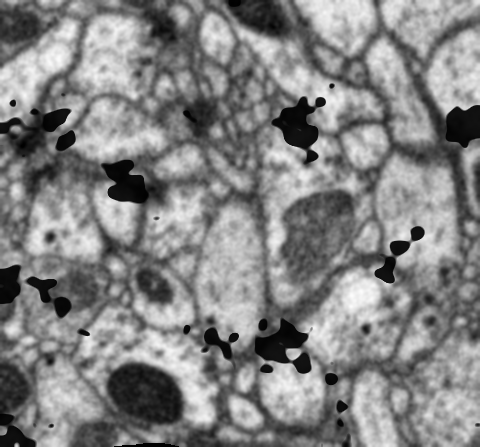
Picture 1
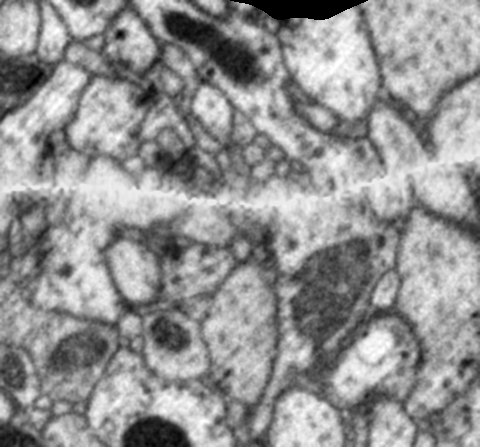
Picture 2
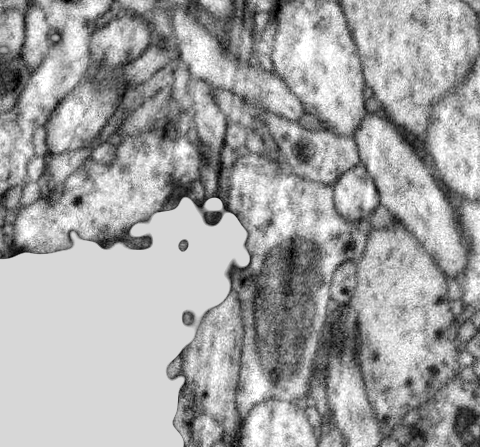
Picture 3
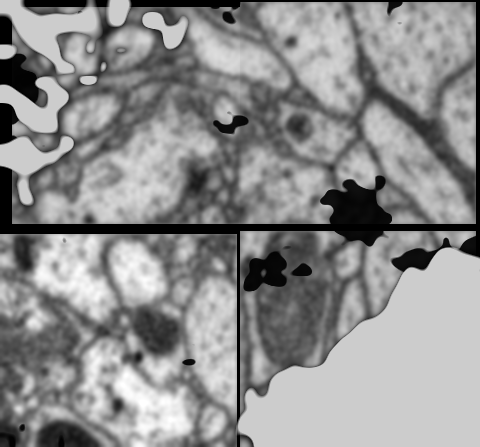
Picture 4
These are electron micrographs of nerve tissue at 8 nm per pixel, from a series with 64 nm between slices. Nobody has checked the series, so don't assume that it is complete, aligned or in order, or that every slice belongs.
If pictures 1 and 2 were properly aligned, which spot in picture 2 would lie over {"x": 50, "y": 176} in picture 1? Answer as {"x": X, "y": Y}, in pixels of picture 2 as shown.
{"x": 61, "y": 232}

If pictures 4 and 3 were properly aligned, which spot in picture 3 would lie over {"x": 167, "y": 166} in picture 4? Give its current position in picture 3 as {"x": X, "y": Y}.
{"x": 150, "y": 182}

